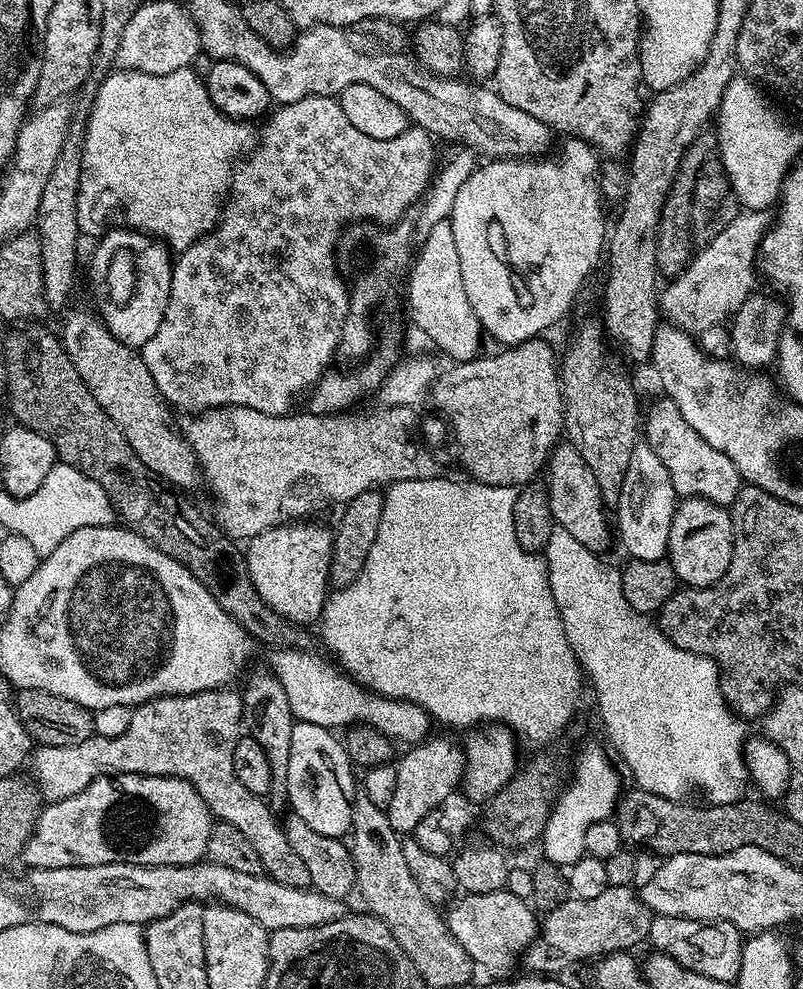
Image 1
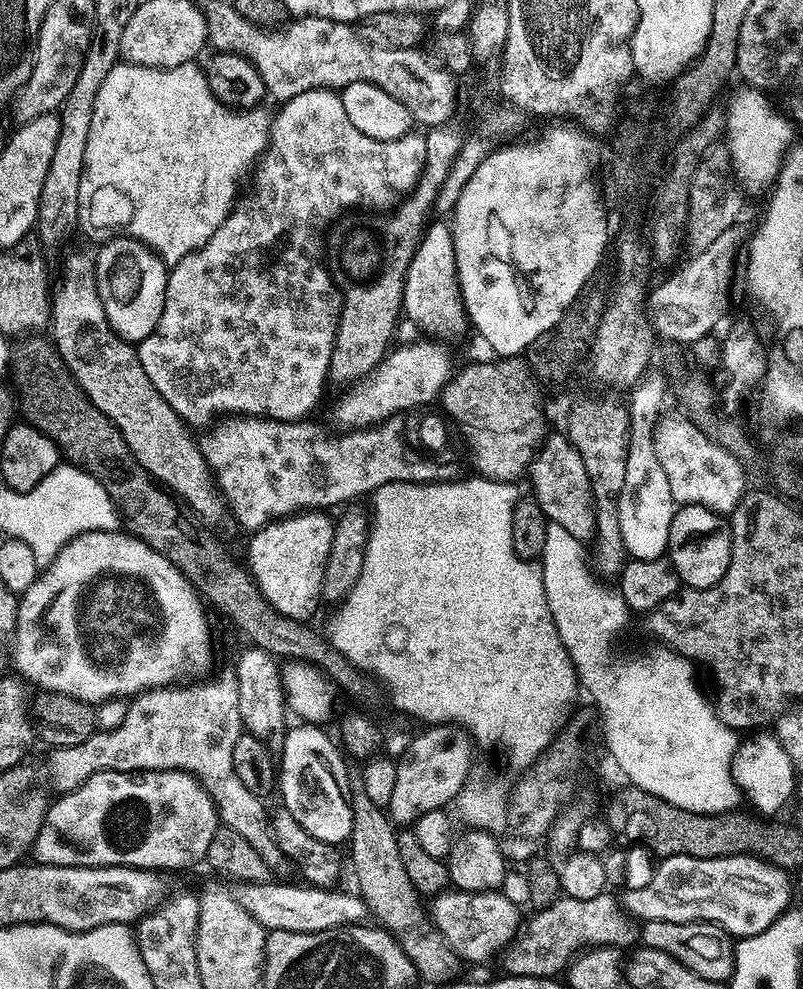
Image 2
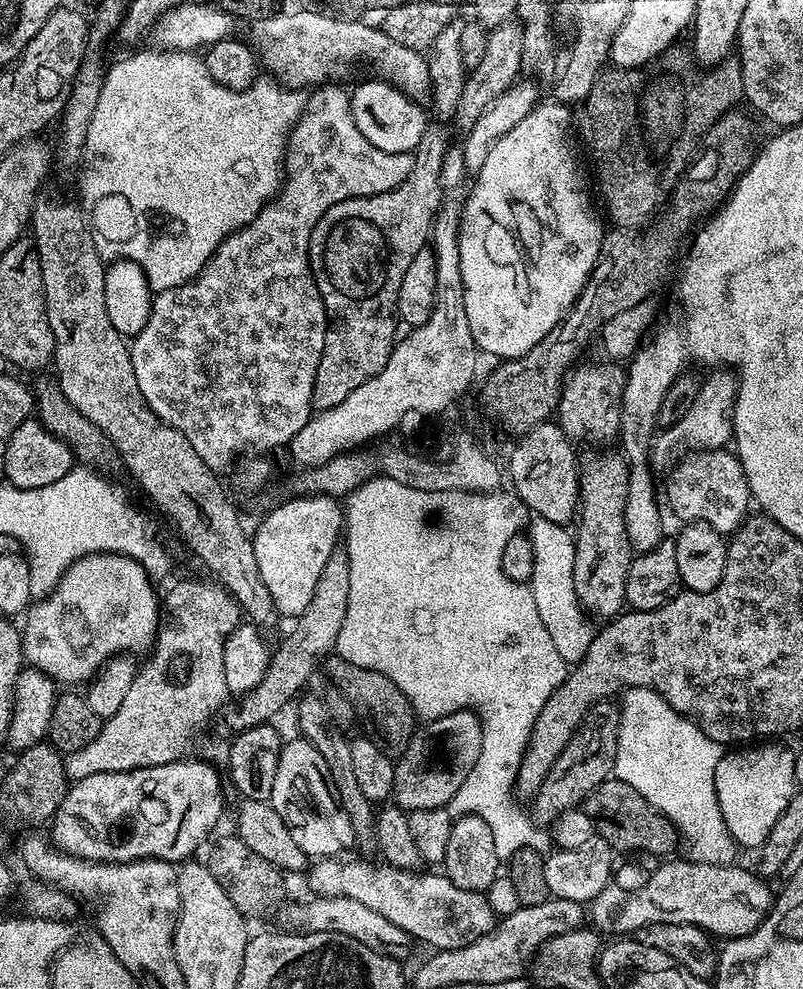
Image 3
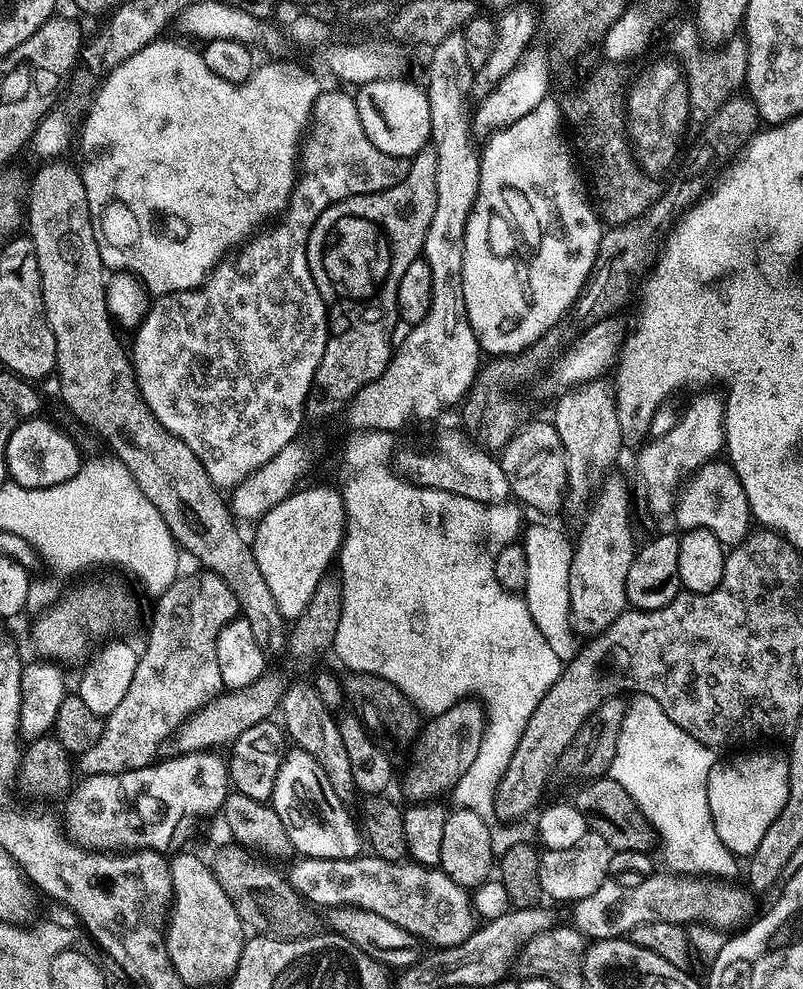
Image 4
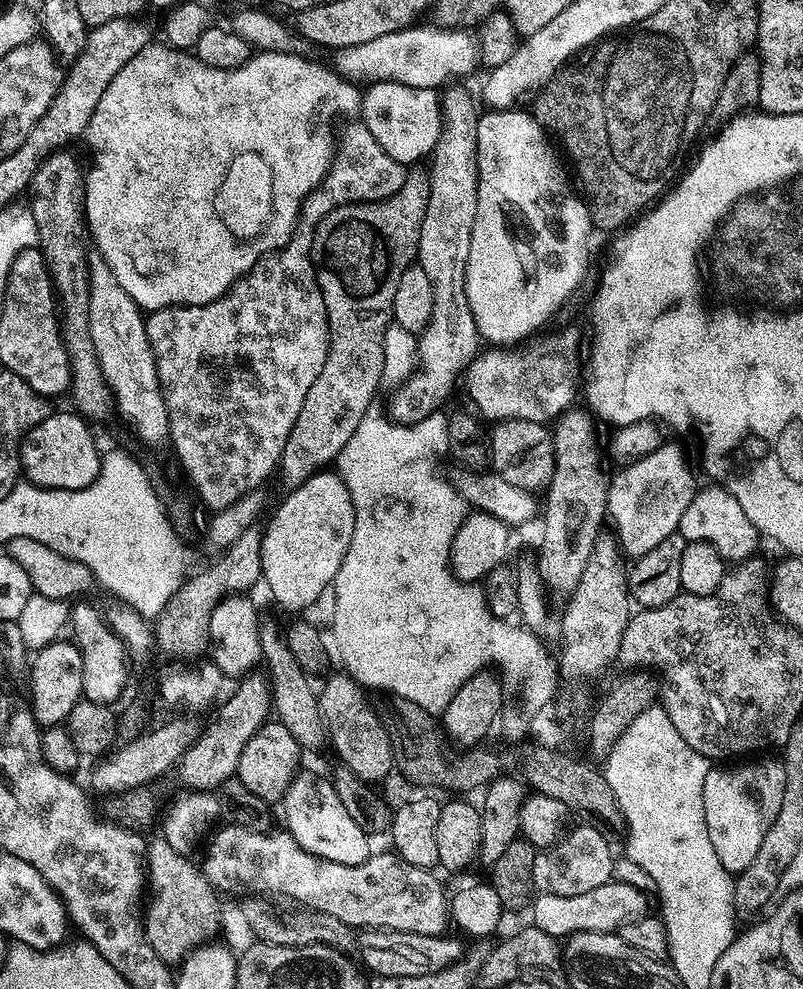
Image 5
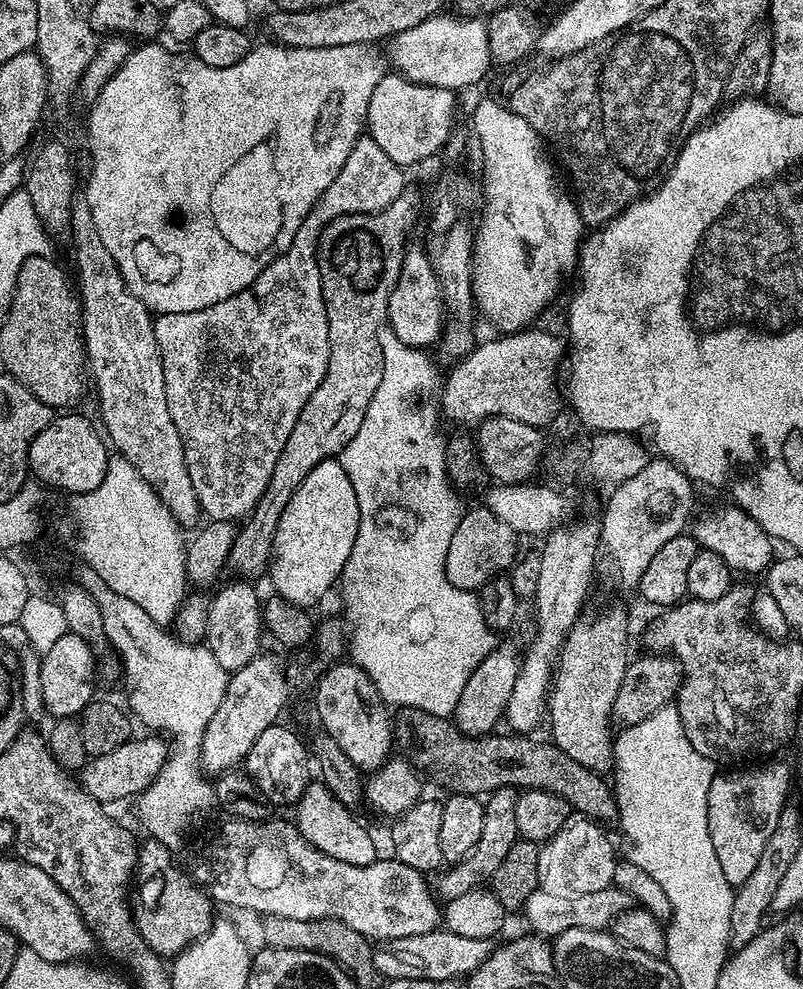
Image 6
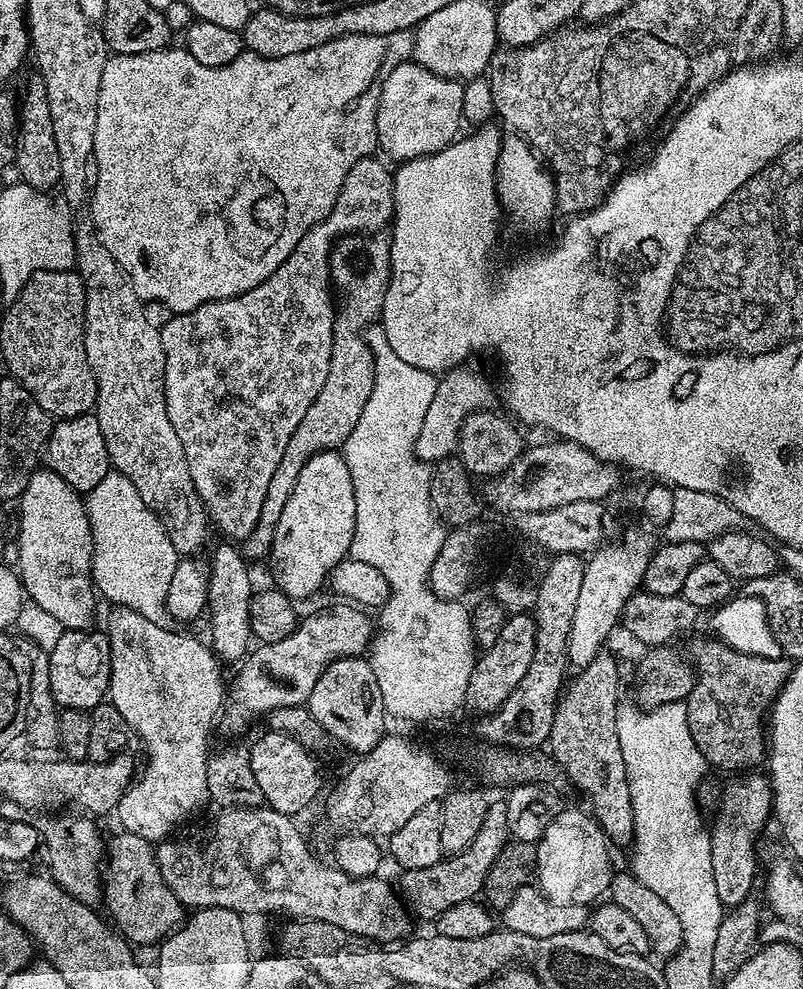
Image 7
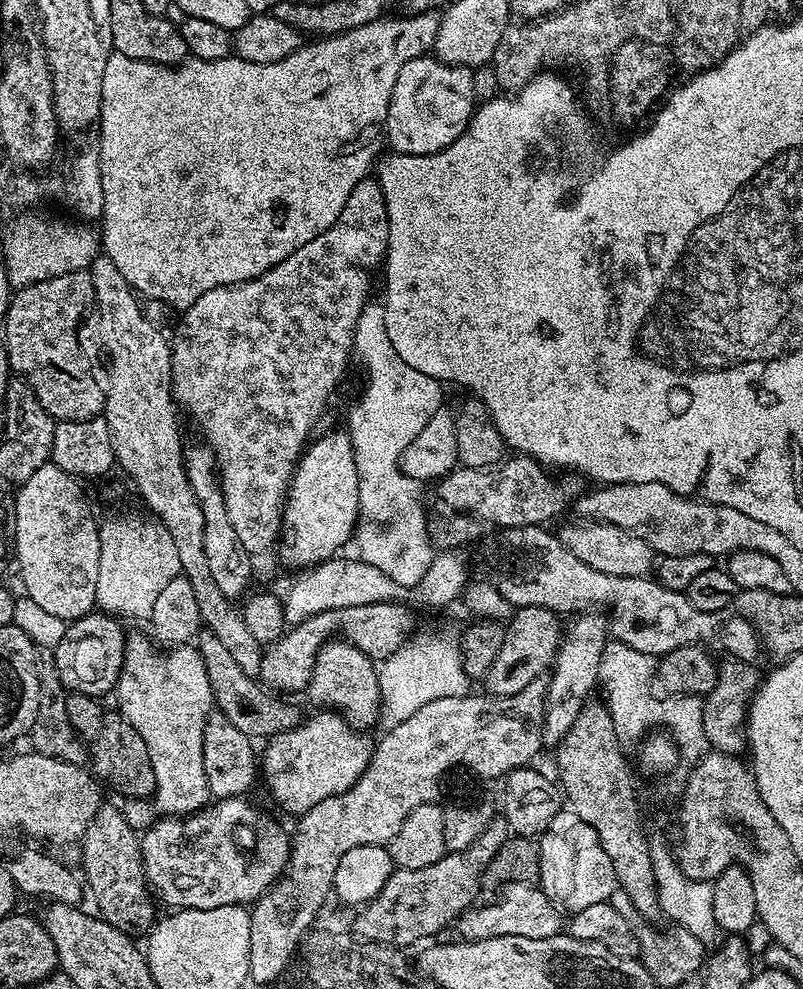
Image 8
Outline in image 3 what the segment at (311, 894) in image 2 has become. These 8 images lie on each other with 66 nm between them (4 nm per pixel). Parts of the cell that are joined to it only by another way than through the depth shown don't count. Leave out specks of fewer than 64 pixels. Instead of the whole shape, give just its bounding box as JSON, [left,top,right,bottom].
[287,895,414,958]

